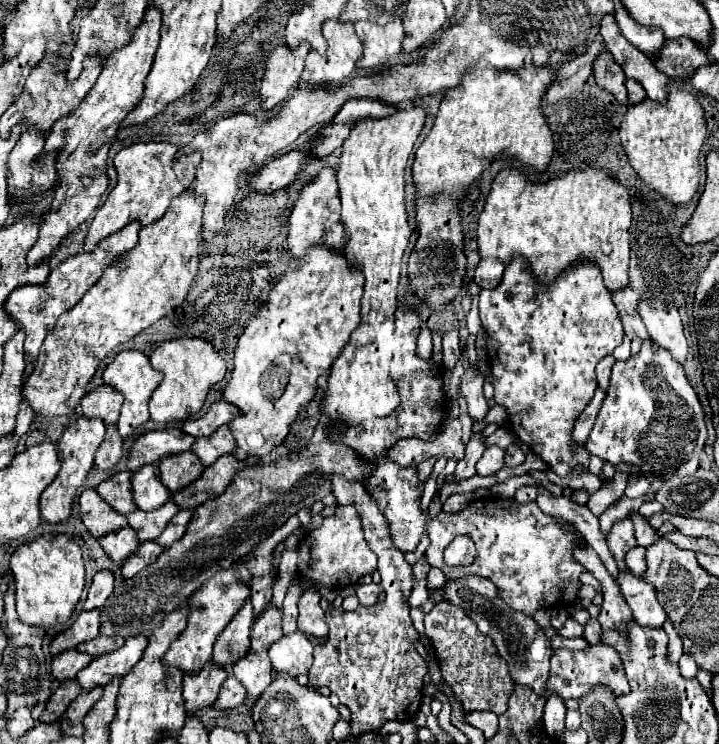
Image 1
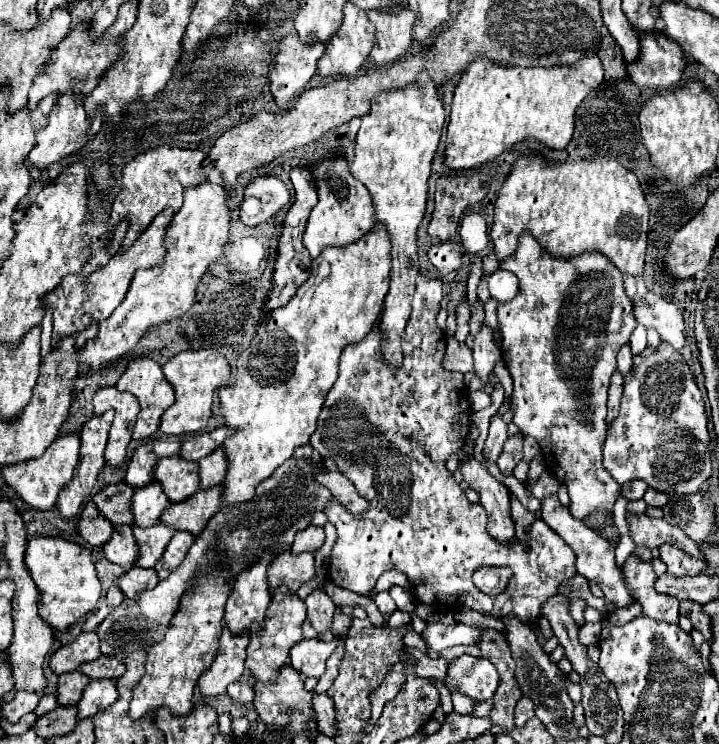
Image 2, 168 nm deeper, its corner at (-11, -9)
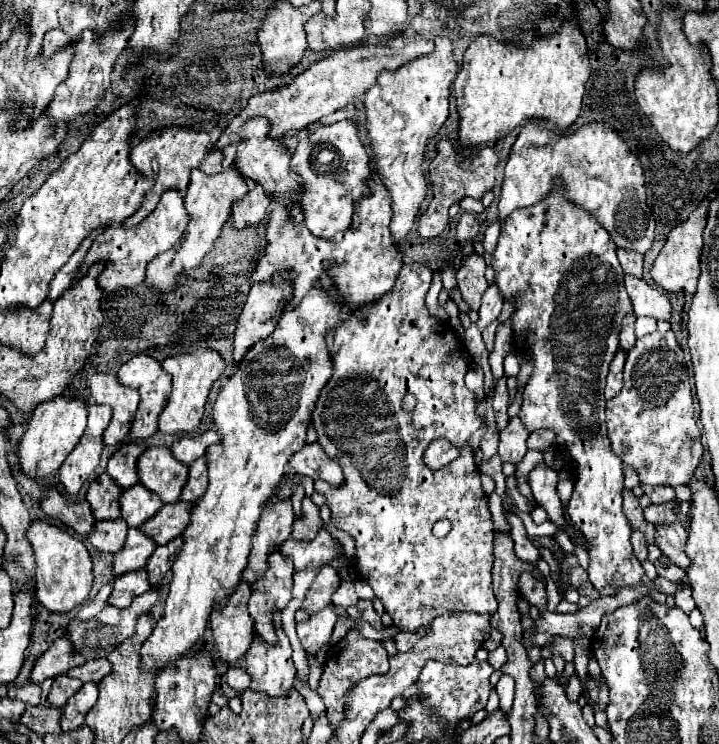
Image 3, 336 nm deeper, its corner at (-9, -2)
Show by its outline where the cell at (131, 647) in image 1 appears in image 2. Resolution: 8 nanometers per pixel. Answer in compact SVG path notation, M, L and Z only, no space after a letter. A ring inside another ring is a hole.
M89 681L81 701L77 703L77 719L95 717L99 711L107 709L117 701L115 681Z

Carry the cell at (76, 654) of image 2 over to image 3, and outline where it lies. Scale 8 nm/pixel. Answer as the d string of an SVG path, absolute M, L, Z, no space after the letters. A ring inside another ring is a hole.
M57 638L51 648L39 656L33 672L31 672L31 680L35 684L41 684L47 678L55 678L59 674L65 674L67 670L75 668L75 666L83 666L85 658L81 654L77 654L77 650L73 650L73 644L69 642L69 638Z

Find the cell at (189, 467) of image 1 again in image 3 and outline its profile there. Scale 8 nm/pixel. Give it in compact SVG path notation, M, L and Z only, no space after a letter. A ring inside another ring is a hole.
M167 446L147 448L139 458L137 474L141 484L157 492L165 504L177 502L187 482L187 466Z

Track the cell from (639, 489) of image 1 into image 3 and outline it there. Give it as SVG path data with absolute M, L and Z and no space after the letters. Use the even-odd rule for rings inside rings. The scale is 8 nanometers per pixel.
M641 484L641 488L651 498L653 504L663 504L663 502L669 502L675 498L675 490L671 486L645 486L645 484Z

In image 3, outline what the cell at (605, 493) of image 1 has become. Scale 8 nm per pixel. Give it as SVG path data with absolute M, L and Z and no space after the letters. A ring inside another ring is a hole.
M547 464L535 466L529 474L529 486L533 490L537 504L543 506L545 512L549 514L549 522L553 522L559 530L567 532L567 536L575 540L583 550L589 550L589 542L585 540L581 530L573 522L567 522L565 518L565 508L557 496L557 470L553 470Z

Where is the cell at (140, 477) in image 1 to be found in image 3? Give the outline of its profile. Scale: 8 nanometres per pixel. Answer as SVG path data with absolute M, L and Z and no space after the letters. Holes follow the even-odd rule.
M141 484L123 490L119 502L121 502L121 518L135 528L143 526L163 506L161 498L157 498L155 492L151 492Z

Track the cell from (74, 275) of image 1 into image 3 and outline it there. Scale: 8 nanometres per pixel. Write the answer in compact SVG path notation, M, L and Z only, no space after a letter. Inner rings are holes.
M165 192L157 204L157 208L133 230L125 228L109 228L103 234L97 236L93 242L95 256L87 258L107 258L97 282L99 288L105 292L117 292L117 290L129 290L143 282L145 266L149 260L153 260L157 254L167 252L173 248L173 244L181 238L183 230L187 226L187 214L183 206L183 196L179 192Z

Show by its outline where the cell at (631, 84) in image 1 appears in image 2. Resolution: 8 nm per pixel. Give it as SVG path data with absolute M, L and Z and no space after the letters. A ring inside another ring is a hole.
M655 31L655 37L651 37L651 33L639 33L639 43L639 59L627 63L627 75L631 81L641 89L651 87L663 91L675 87L685 69L681 47L669 41L661 31Z

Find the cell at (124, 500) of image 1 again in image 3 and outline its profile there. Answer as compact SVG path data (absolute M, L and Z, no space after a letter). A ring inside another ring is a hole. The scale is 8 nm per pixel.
M101 474L97 480L91 482L87 500L97 520L109 520L121 516L121 506L119 506L121 492L123 492L121 486L117 486L109 474Z

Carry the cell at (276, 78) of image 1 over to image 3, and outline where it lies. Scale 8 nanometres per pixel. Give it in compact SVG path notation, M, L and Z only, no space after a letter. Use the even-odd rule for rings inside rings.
M289 2L275 4L267 18L263 20L263 26L259 30L259 46L263 52L263 66L267 74L289 74L291 68L295 68L305 50L307 50L307 34L305 34L305 22L321 10L321 2L311 2L309 6L303 6L301 10L289 6Z

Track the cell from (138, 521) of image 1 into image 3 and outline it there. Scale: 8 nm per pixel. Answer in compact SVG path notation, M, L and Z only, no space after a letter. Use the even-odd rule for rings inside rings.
M129 528L125 546L115 554L115 564L113 564L115 576L131 570L141 570L155 548L157 548L155 540L151 540L145 532L141 532L139 528Z

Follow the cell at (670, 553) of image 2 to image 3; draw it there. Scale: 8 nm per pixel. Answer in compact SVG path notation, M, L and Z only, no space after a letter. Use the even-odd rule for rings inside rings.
M675 522L675 524L659 524L657 526L655 544L679 568L685 568L685 564L689 564L689 556L685 552L687 530L683 528L681 522Z

